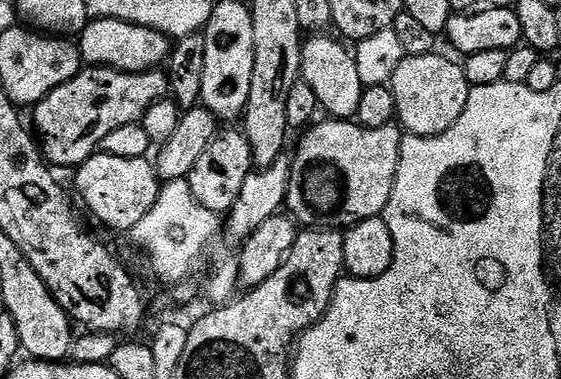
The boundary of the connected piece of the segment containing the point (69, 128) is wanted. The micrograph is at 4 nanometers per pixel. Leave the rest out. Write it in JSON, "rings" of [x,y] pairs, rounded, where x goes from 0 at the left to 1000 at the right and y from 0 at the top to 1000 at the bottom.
{"rings":[[[159,174],[148,179],[119,222],[105,222],[105,232],[93,237],[87,251],[57,282],[57,330],[62,335],[64,361],[70,367],[73,404],[80,425],[102,438],[135,443],[150,433],[162,409],[180,396],[184,369],[205,348],[205,338],[219,338],[235,322],[250,325],[258,298],[276,272],[303,256],[301,201],[292,182],[264,185],[235,195],[217,185],[200,185],[194,174]]]}

